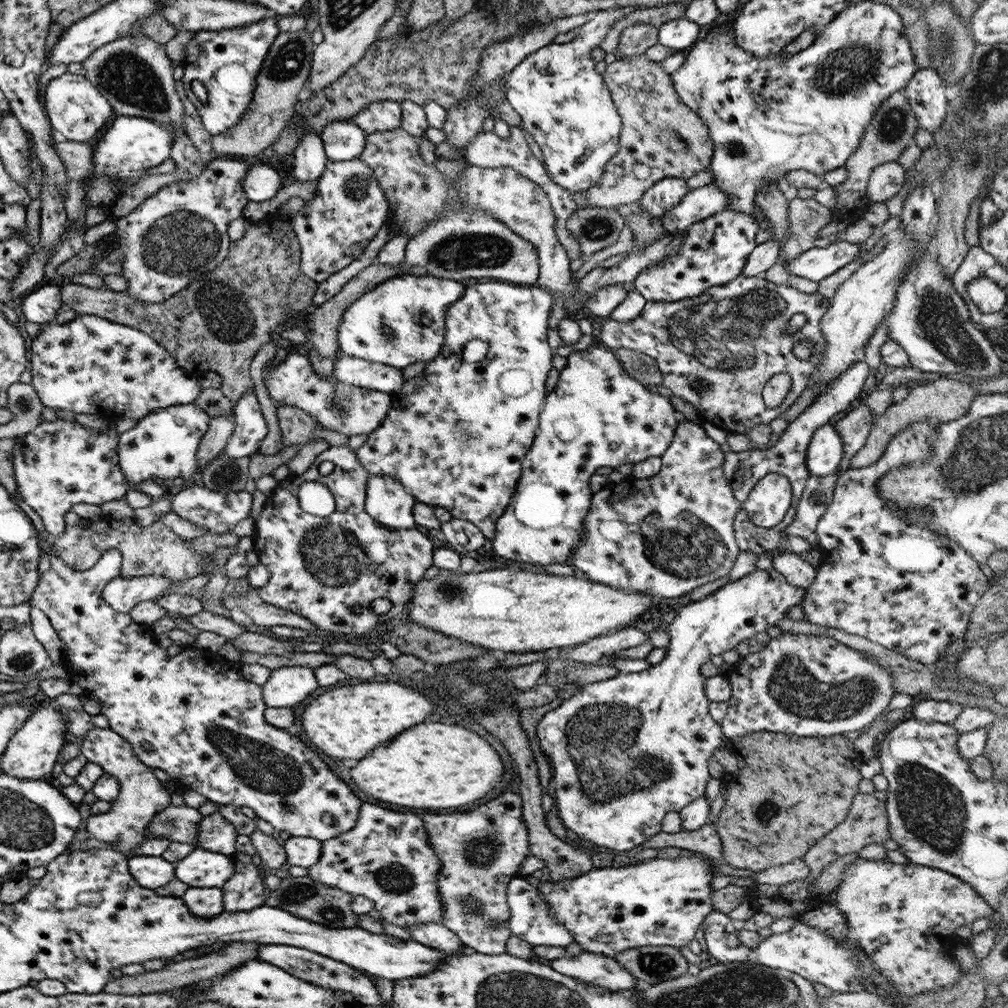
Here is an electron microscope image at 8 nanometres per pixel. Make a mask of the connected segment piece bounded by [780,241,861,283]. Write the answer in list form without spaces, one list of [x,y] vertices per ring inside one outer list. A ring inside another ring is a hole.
[[[837,241],[835,244],[830,244],[825,248],[812,247],[807,252],[801,252],[797,258],[789,260],[787,264],[784,264],[784,261],[780,262],[784,265],[784,269],[788,274],[818,283],[822,278],[828,277],[835,271],[843,270],[843,266],[853,262],[859,256],[859,252],[861,252],[861,244]]]

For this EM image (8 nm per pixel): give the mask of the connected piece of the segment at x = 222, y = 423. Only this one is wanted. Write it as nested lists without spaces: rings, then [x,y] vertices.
[[[232,412],[229,415],[215,417],[208,421],[207,430],[201,437],[196,450],[198,470],[222,452],[234,426]]]

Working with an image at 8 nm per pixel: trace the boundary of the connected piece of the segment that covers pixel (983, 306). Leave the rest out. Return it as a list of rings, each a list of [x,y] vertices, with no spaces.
[[[987,277],[971,279],[966,284],[966,294],[983,314],[1001,310],[1006,299],[1004,289]]]

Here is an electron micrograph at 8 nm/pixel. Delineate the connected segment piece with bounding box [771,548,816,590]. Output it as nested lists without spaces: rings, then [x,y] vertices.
[[[788,549],[779,551],[771,559],[772,567],[795,589],[807,589],[815,578],[816,569]]]

